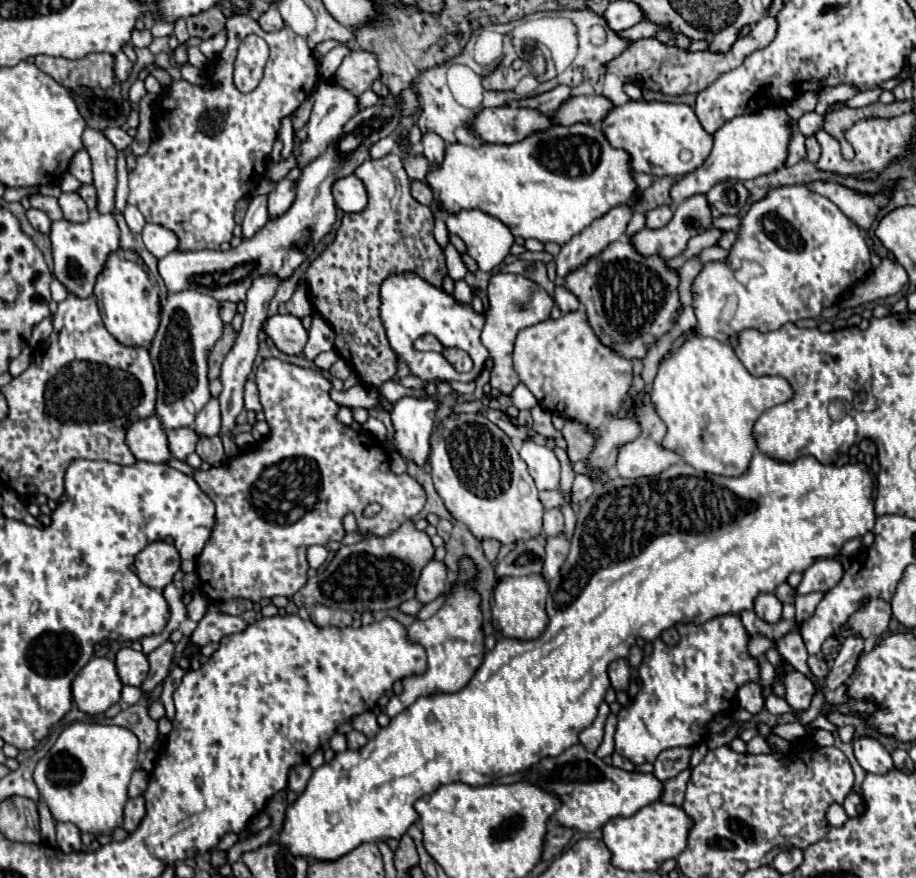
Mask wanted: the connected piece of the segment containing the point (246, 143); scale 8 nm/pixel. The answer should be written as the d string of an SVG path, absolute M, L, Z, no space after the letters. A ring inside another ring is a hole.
M232 16L228 20L228 44L216 58L214 70L208 74L206 86L192 86L186 80L174 80L170 94L158 100L162 106L156 112L156 130L158 136L150 144L150 150L136 158L136 168L130 172L130 196L128 204L136 206L146 222L160 224L180 238L178 250L220 250L222 242L232 240L234 232L234 206L236 200L246 196L264 176L266 162L270 160L272 146L278 138L280 118L294 114L294 110L312 94L318 82L318 64L314 50L308 40L298 36L294 30L284 28L278 32L264 32L258 22L248 16ZM248 34L262 34L266 44L270 46L270 58L264 68L264 78L258 88L248 94L238 92L234 86L234 60L236 46L240 46L240 38Z

